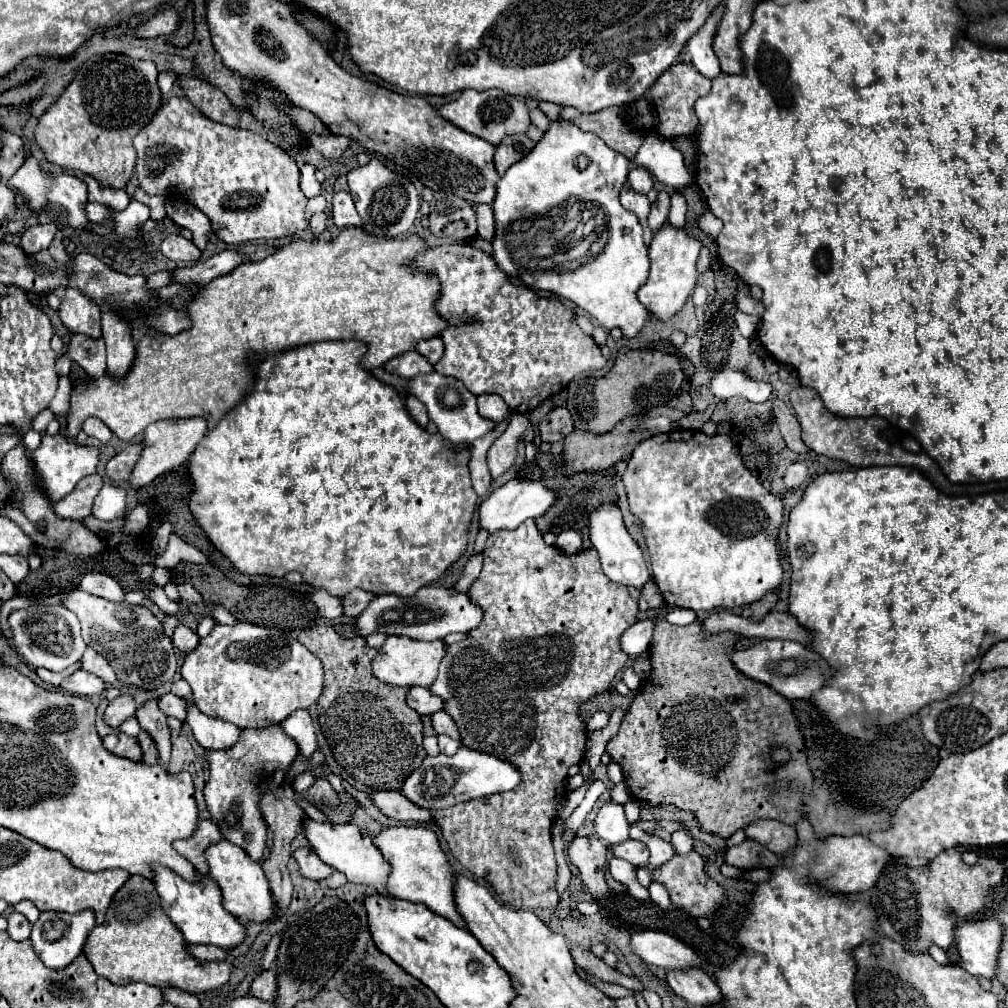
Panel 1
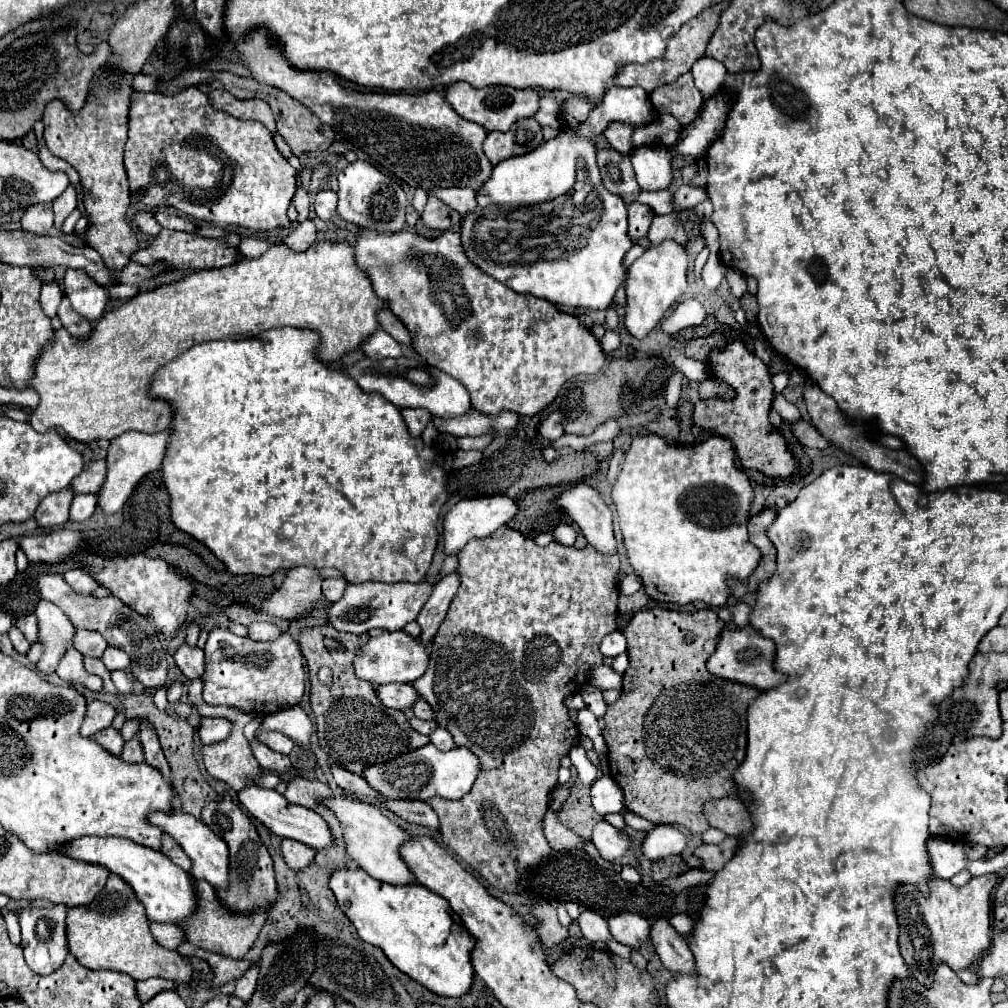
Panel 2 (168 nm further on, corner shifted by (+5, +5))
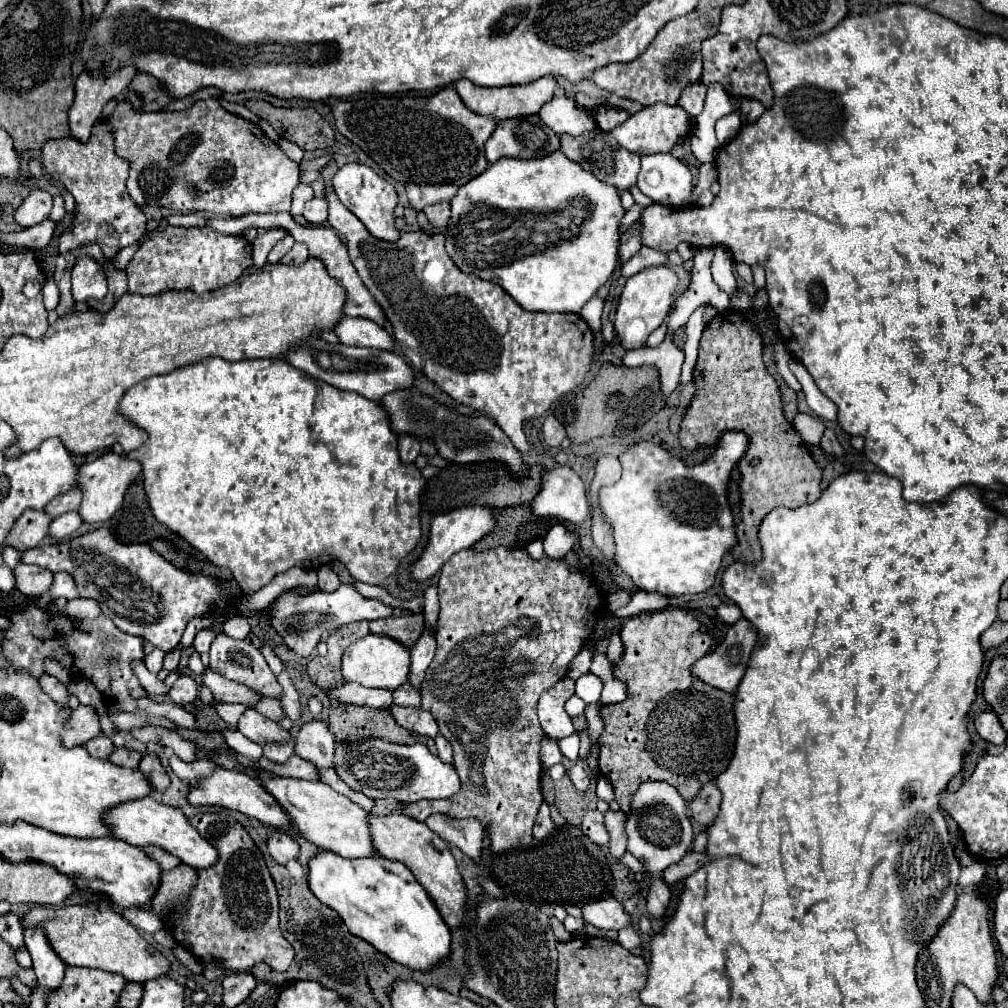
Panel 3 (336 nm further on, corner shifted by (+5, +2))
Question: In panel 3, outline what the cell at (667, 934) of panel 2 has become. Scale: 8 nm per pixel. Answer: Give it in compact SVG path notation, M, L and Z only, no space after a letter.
M645 782L645 786L641 786L641 790L637 790L637 794L633 796L633 810L627 816L625 832L627 850L647 868L647 874L651 874L651 888L647 894L645 908L651 918L663 918L671 892L667 884L659 880L659 874L667 866L679 862L683 854L691 850L693 842L693 828L683 798L667 782Z

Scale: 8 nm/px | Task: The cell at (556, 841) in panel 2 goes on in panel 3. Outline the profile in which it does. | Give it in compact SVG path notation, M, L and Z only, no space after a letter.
M543 802L541 810L537 814L535 826L533 826L533 836L535 836L535 840L545 840L545 838L549 838L553 834L553 830L555 830L555 824L553 824L553 820L549 816L549 806Z

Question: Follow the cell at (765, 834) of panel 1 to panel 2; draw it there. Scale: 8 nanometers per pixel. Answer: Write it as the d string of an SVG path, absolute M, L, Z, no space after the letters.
M707 799L703 803L703 813L711 827L717 827L727 835L741 835L751 827L747 807L739 799Z

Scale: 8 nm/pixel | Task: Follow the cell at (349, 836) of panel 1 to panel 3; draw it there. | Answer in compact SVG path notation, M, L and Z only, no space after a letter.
M219 768L211 778L203 778L199 782L199 786L191 788L189 792L189 802L193 806L201 806L201 804L207 804L207 806L223 806L223 808L229 808L229 810L237 810L249 818L255 818L259 820L261 824L267 824L267 826L273 826L277 830L291 830L291 818L289 814L281 808L281 804L265 790L261 788L261 784L247 776L245 772L237 772L237 770L225 770L225 768Z

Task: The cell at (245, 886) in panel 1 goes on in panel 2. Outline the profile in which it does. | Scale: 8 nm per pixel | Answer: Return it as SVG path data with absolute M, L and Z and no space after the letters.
M151 811L149 823L159 827L161 831L165 831L167 835L171 835L181 845L181 849L193 861L191 875L195 879L205 879L213 887L227 887L227 869L229 869L227 843L221 837L217 837L213 831L209 831L209 827L205 827L203 821L195 819L193 815L189 815L185 811Z

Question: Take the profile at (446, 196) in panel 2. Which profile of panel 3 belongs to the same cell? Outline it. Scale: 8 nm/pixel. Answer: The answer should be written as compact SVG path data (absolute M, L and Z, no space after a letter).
M407 186L407 196L415 210L423 210L437 202L451 202L457 190L457 186Z

